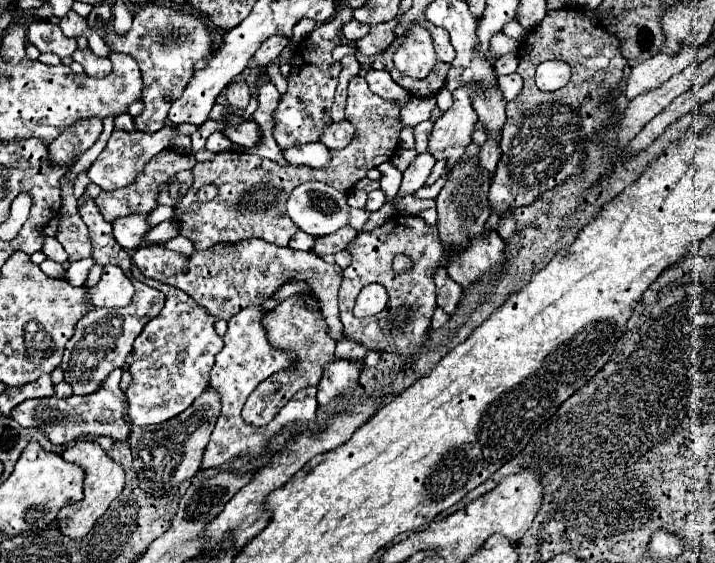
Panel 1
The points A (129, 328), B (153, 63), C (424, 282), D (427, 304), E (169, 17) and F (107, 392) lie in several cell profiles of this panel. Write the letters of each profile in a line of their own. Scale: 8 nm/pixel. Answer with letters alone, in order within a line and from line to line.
A
B E
C D
F

